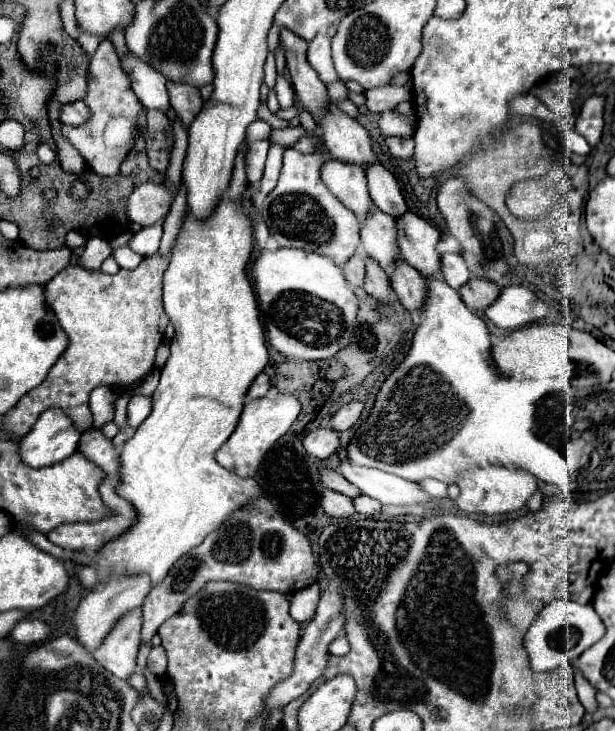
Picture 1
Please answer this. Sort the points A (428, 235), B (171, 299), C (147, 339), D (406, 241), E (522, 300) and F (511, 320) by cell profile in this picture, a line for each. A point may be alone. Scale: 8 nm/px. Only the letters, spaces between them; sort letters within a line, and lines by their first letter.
A D
B
C
E F

